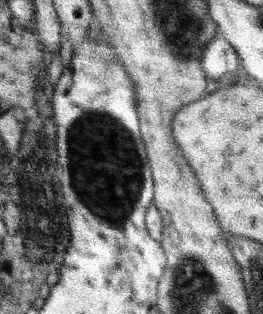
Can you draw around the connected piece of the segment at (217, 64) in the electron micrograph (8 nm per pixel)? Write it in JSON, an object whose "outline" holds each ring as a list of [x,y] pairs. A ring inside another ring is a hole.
{"outline":[[[216,36],[206,44],[200,60],[202,69],[206,71],[208,78],[215,80],[228,74],[241,70],[240,59],[236,49],[222,36]]]}

